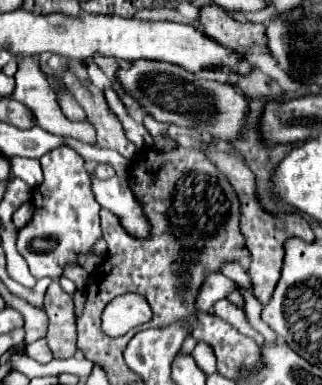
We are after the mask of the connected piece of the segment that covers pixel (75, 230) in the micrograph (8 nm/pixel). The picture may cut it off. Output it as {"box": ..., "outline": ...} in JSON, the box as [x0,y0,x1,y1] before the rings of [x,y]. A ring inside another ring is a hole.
{"box":[16,146,102,278],"outline":[[[60,146],[50,150],[48,154],[44,154],[40,158],[42,168],[44,168],[44,184],[34,192],[34,216],[30,220],[30,224],[26,224],[20,232],[18,232],[18,240],[16,240],[16,250],[22,254],[22,258],[26,260],[30,274],[34,278],[60,278],[62,276],[62,268],[68,264],[68,260],[76,262],[78,254],[90,254],[94,242],[102,236],[100,230],[100,204],[96,204],[96,198],[92,196],[92,188],[90,188],[90,174],[86,172],[86,162],[80,154],[76,154],[72,148],[68,146]]]}

